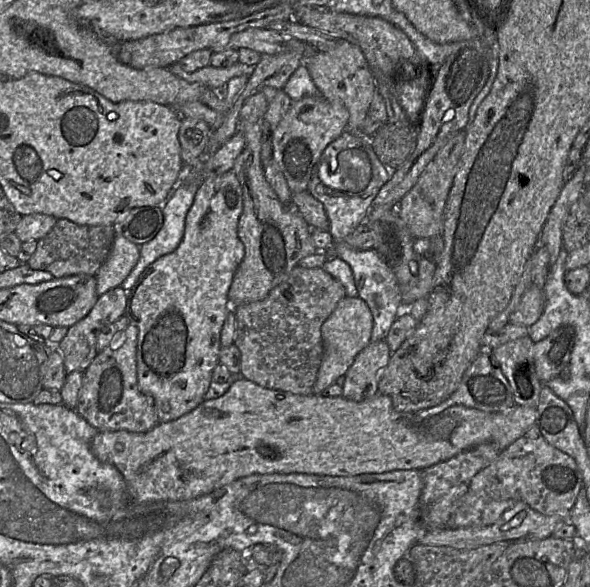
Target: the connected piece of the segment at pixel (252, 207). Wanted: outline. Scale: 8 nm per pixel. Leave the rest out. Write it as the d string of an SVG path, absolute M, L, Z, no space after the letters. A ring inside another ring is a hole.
M261 91L256 92L246 100L239 116L239 131L244 135L245 147L234 161L232 170L242 188L243 211L237 233L245 254L228 291L231 309L264 299L301 259L317 251L311 238L313 229L291 203L284 205L280 202L265 178L261 163L261 121L268 105L265 95Z

